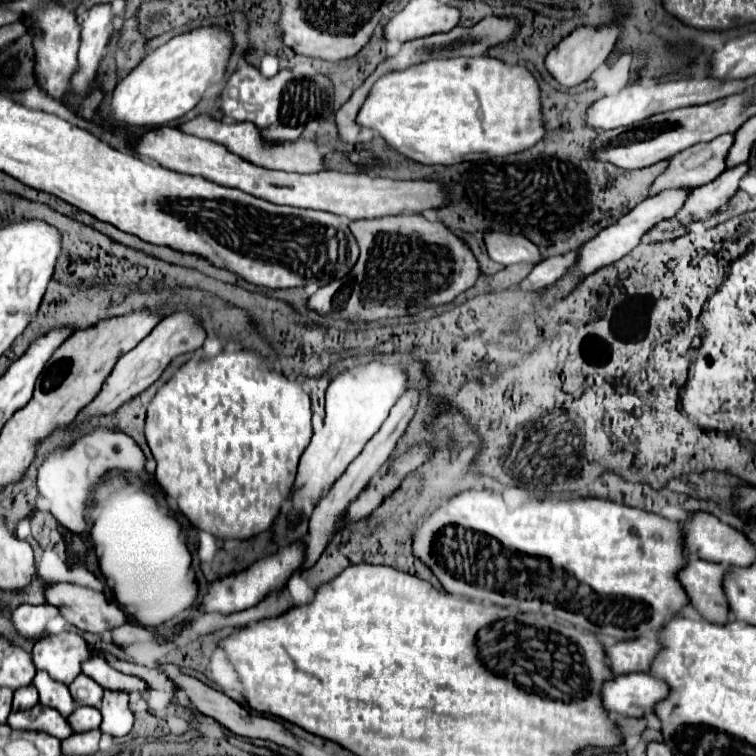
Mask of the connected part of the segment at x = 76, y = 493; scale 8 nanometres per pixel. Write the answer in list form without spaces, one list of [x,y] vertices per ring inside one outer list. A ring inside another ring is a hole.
[[[96,428],[92,434],[80,438],[74,446],[50,454],[46,462],[40,466],[38,470],[40,496],[50,502],[52,516],[68,532],[76,536],[86,534],[86,508],[88,508],[90,488],[98,484],[110,470],[130,472],[134,476],[146,474],[146,458],[140,446],[124,432],[116,432],[110,428]]]

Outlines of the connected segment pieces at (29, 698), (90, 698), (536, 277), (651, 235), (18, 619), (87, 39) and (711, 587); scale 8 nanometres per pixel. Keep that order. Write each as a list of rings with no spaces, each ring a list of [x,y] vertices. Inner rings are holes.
[[[30,684],[30,686],[24,686],[24,688],[20,688],[20,690],[14,692],[12,710],[28,710],[28,708],[32,708],[36,702],[38,702],[38,692],[36,692],[36,688]]]
[[[80,674],[68,688],[70,688],[70,694],[76,704],[100,708],[104,688],[100,684],[96,684],[92,678],[88,678],[86,674]]]
[[[568,252],[564,256],[554,256],[554,258],[546,258],[544,262],[536,264],[534,270],[530,272],[528,278],[522,280],[522,288],[524,290],[536,290],[536,288],[544,288],[548,284],[554,284],[556,280],[560,280],[570,268],[574,268],[578,264],[578,252]]]
[[[670,218],[670,220],[662,220],[660,224],[652,226],[644,240],[650,242],[650,244],[658,244],[658,242],[672,242],[680,236],[686,236],[690,232],[690,224],[680,224],[676,218]]]
[[[20,604],[20,608],[12,610],[12,624],[18,632],[24,636],[38,636],[46,630],[46,622],[50,618],[58,616],[58,608],[52,608],[48,604],[32,606],[32,604]]]
[[[94,4],[92,8],[88,8],[88,14],[82,22],[82,44],[78,52],[80,68],[72,78],[72,90],[78,96],[86,92],[92,78],[96,78],[98,74],[102,54],[110,40],[112,16],[114,16],[112,4]]]
[[[688,560],[686,568],[678,574],[684,590],[690,596],[692,606],[708,620],[714,624],[726,624],[728,622],[728,600],[724,600],[724,566],[706,562],[706,560]]]

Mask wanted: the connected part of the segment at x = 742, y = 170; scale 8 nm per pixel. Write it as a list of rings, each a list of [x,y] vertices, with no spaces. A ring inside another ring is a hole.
[[[748,162],[726,168],[710,184],[694,188],[684,208],[676,214],[676,218],[684,222],[688,222],[688,218],[692,220],[692,216],[696,216],[698,222],[704,218],[710,218],[716,210],[722,210],[728,204],[728,200],[738,192],[738,182],[746,172],[748,172]]]

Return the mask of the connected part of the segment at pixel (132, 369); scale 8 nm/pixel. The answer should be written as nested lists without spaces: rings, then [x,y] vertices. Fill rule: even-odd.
[[[176,312],[168,318],[164,318],[154,330],[152,334],[148,334],[136,348],[132,348],[124,358],[120,358],[114,366],[114,370],[110,372],[108,380],[102,384],[100,392],[96,394],[96,400],[92,400],[90,404],[86,404],[82,408],[82,412],[76,416],[74,424],[84,424],[94,416],[106,416],[116,412],[120,406],[124,406],[126,402],[130,402],[132,398],[136,398],[138,394],[142,394],[148,386],[152,386],[164,372],[164,368],[180,354],[186,352],[194,352],[204,344],[204,330],[200,326],[200,322],[196,318],[192,318],[188,312]]]

